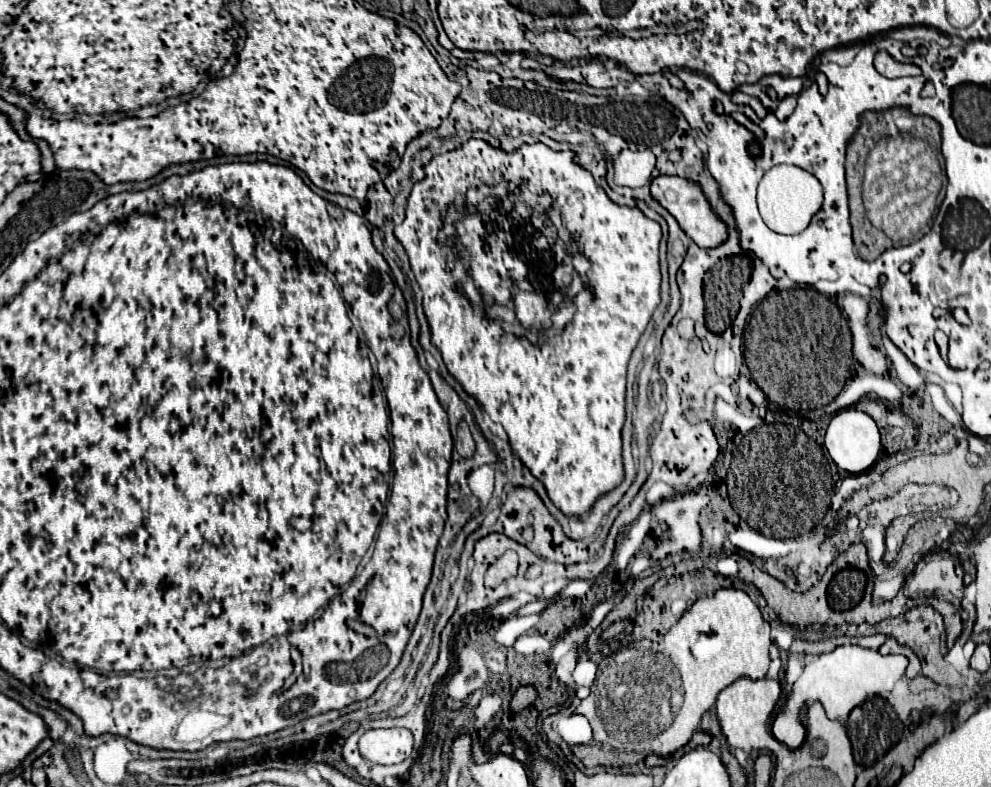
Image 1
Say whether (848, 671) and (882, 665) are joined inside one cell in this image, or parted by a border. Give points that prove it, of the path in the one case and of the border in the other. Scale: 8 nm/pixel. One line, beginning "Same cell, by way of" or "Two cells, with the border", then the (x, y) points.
Same cell, by way of (865, 669)

